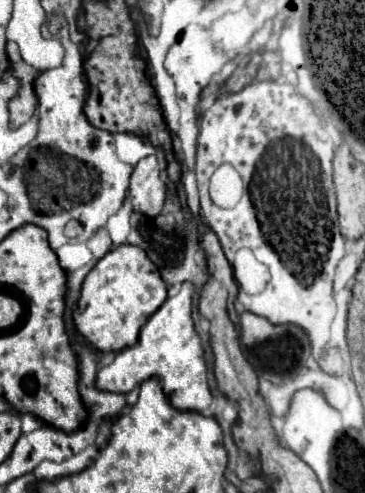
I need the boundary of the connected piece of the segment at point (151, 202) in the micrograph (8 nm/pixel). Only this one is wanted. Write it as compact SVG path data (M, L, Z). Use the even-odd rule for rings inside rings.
M158 155L144 157L132 173L130 179L130 199L134 205L134 211L140 211L148 217L154 217L162 211L166 203L168 187L160 179L160 165Z

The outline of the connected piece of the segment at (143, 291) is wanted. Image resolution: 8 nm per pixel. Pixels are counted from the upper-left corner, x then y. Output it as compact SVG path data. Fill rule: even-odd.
M120 245L108 251L84 279L74 323L98 351L120 351L138 341L140 327L166 301L166 297L168 287L162 273L150 263L146 251L134 245Z

